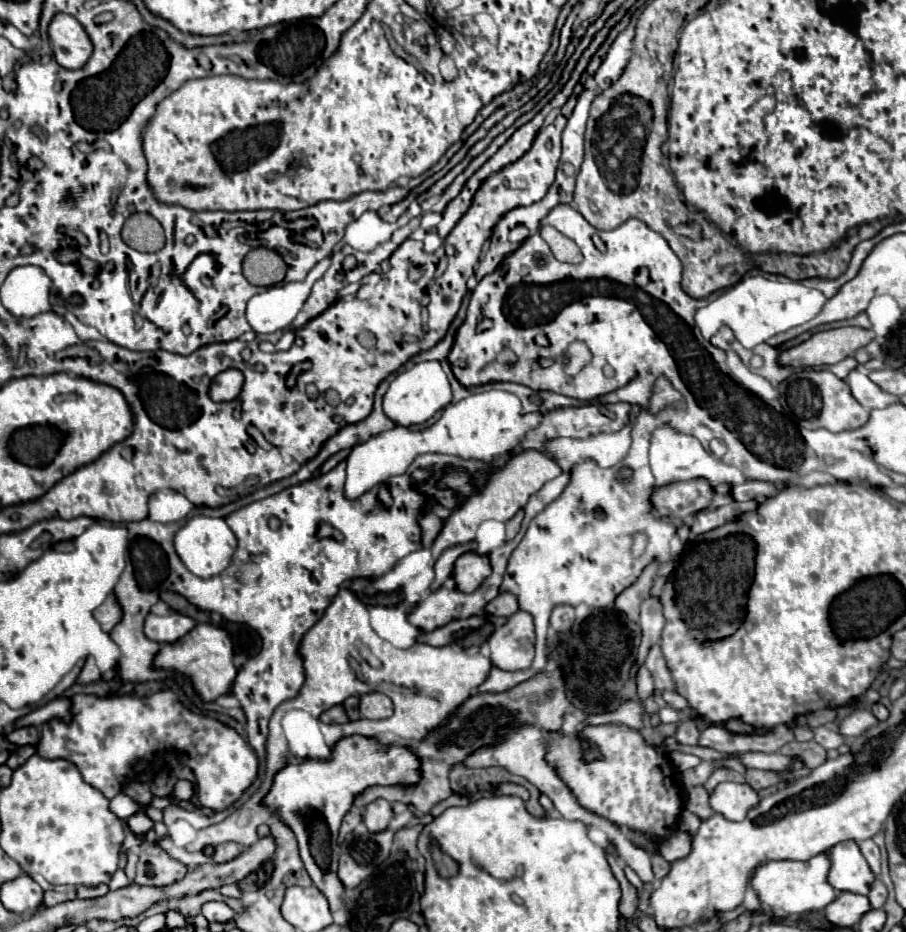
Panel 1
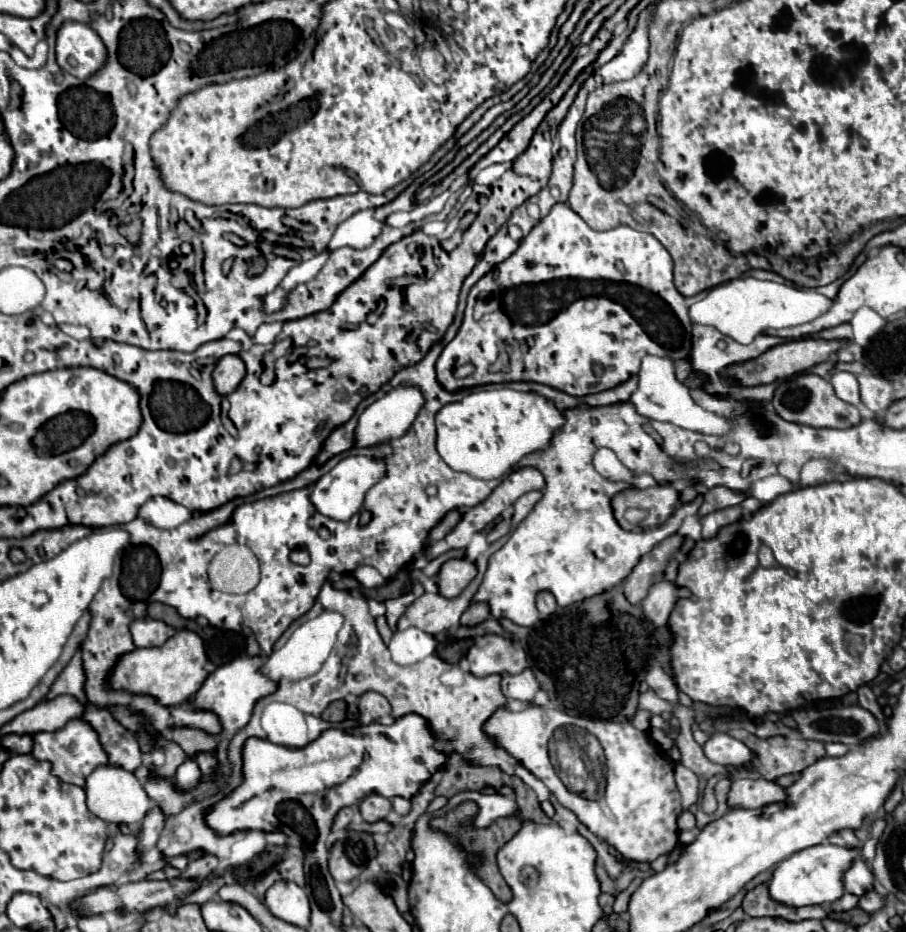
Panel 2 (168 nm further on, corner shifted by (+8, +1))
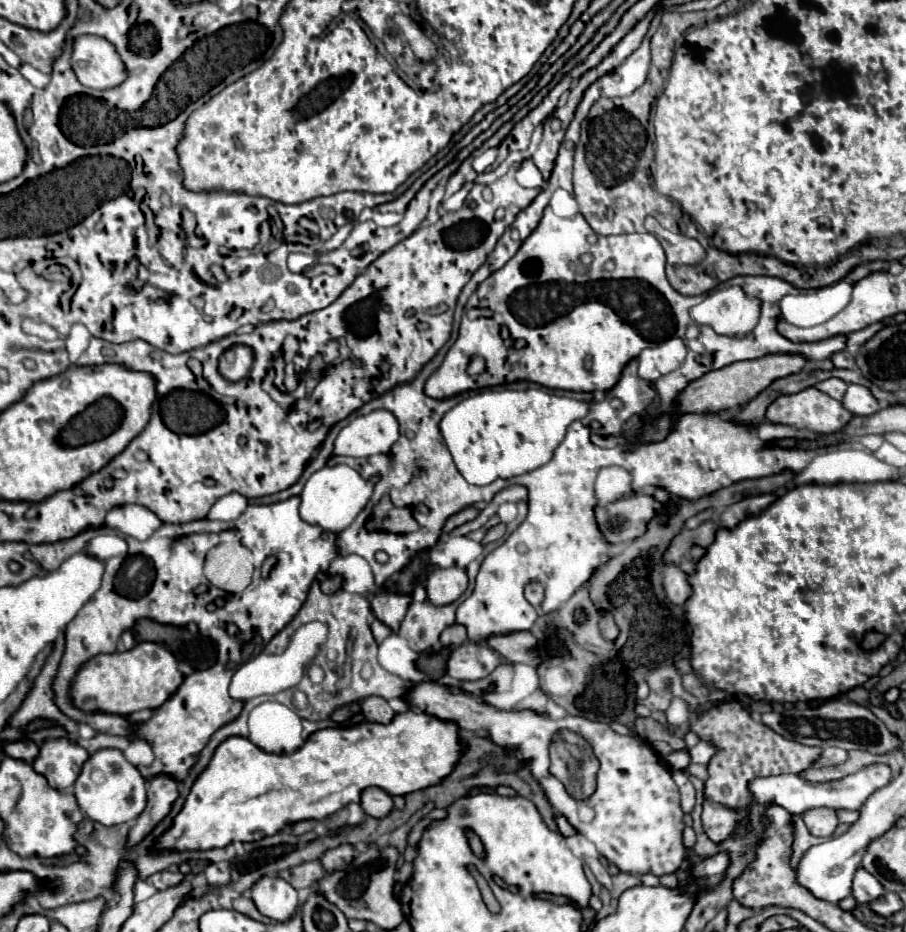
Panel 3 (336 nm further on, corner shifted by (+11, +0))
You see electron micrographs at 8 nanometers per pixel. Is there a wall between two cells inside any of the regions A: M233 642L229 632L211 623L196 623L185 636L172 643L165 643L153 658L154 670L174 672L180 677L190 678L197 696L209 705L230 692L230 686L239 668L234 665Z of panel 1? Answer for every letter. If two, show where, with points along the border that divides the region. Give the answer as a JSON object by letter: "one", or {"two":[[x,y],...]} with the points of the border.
{"A":"one"}

